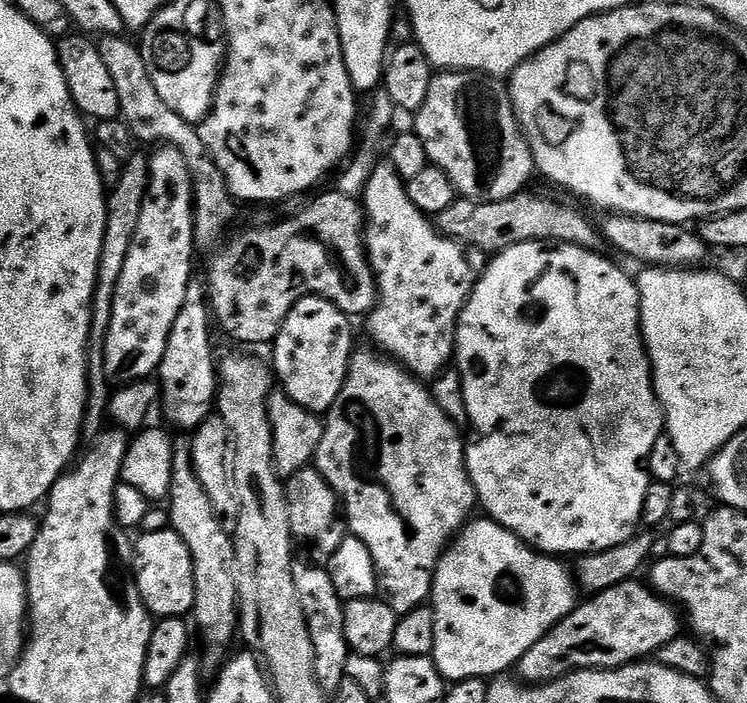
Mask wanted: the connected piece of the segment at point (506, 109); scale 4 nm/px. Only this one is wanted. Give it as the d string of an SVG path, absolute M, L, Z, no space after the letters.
M444 70L433 75L430 90L426 90L426 102L414 114L414 131L422 138L431 167L440 168L454 182L457 193L465 200L502 202L525 191L534 177L532 148L520 126L520 119L512 108L512 98L507 87L499 79L482 72L457 72Z

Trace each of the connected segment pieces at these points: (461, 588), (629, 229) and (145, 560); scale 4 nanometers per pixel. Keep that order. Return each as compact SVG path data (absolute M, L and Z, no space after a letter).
M487 518L475 520L473 519L465 524L455 539L444 549L443 556L440 557L440 561L436 564L436 575L432 577L430 606L436 612L436 621L434 622L434 650L431 658L436 663L436 668L439 670L440 675L448 682L469 680L470 678L496 678L501 674L507 673L504 672L507 668L515 669L519 665L521 658L526 654L526 650L530 650L530 646L534 646L534 642L541 640L555 624L562 622L562 618L569 616L576 609L578 603L578 585L569 565L567 568L564 565L567 563L563 559L529 548L523 540L519 540L513 532L506 530L495 520Z
M608 214L603 217L604 221L599 221L598 227L607 243L613 244L624 256L629 256L632 260L641 260L641 265L655 266L657 268L670 268L673 270L696 270L710 253L709 245L704 243L691 227L682 224L671 224L670 222L658 222L650 218L638 218L637 216L622 216L619 214Z
M145 532L134 544L132 557L132 575L136 577L138 594L148 607L153 617L165 616L187 617L194 606L194 562L186 542L177 532Z

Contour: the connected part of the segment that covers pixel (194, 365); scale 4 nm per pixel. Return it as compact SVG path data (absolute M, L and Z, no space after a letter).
M192 279L188 284L186 290L186 302L182 302L182 310L178 310L178 318L172 320L172 329L170 330L170 338L168 339L168 345L166 346L166 354L162 358L158 369L158 392L162 397L162 408L164 404L164 412L168 415L168 420L176 428L189 428L189 430L195 430L200 427L202 421L208 416L213 415L214 405L218 400L218 360L217 357L212 357L212 332L208 329L208 320L210 324L210 304L206 299L206 288L203 283L199 284L199 279Z

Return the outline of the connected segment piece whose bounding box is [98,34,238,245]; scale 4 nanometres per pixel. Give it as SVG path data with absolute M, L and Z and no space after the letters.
M123 35L106 36L99 41L102 62L114 82L118 94L120 116L137 141L145 140L151 146L167 146L178 150L186 160L192 175L192 207L196 217L196 239L201 245L212 244L224 232L224 227L236 216L237 201L228 190L222 170L208 155L208 148L202 142L199 127L174 114L158 94L154 82L150 82L150 70L142 58L139 47Z

